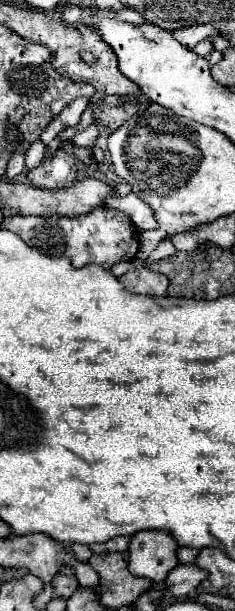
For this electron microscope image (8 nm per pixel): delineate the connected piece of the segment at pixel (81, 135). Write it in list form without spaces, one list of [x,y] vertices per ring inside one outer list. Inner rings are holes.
[[[96,120],[83,132],[76,133],[71,142],[78,147],[93,147],[99,135]]]

